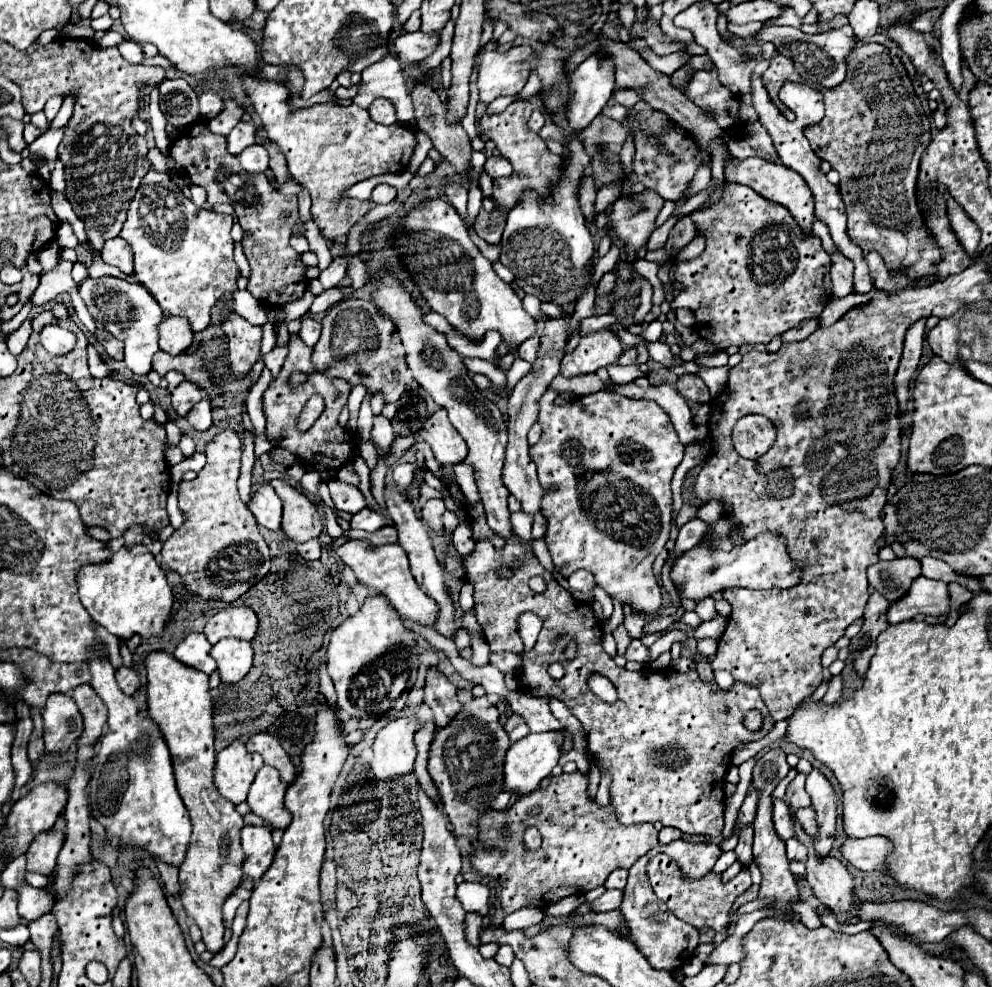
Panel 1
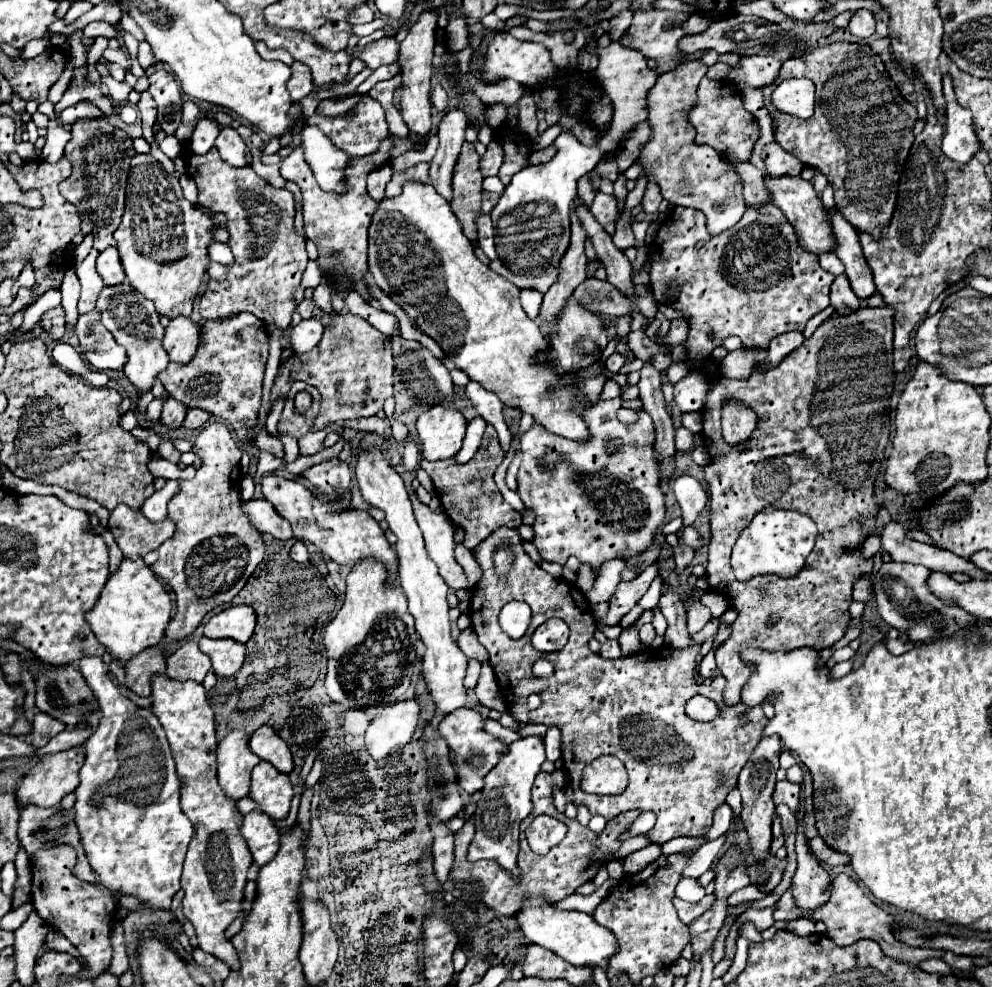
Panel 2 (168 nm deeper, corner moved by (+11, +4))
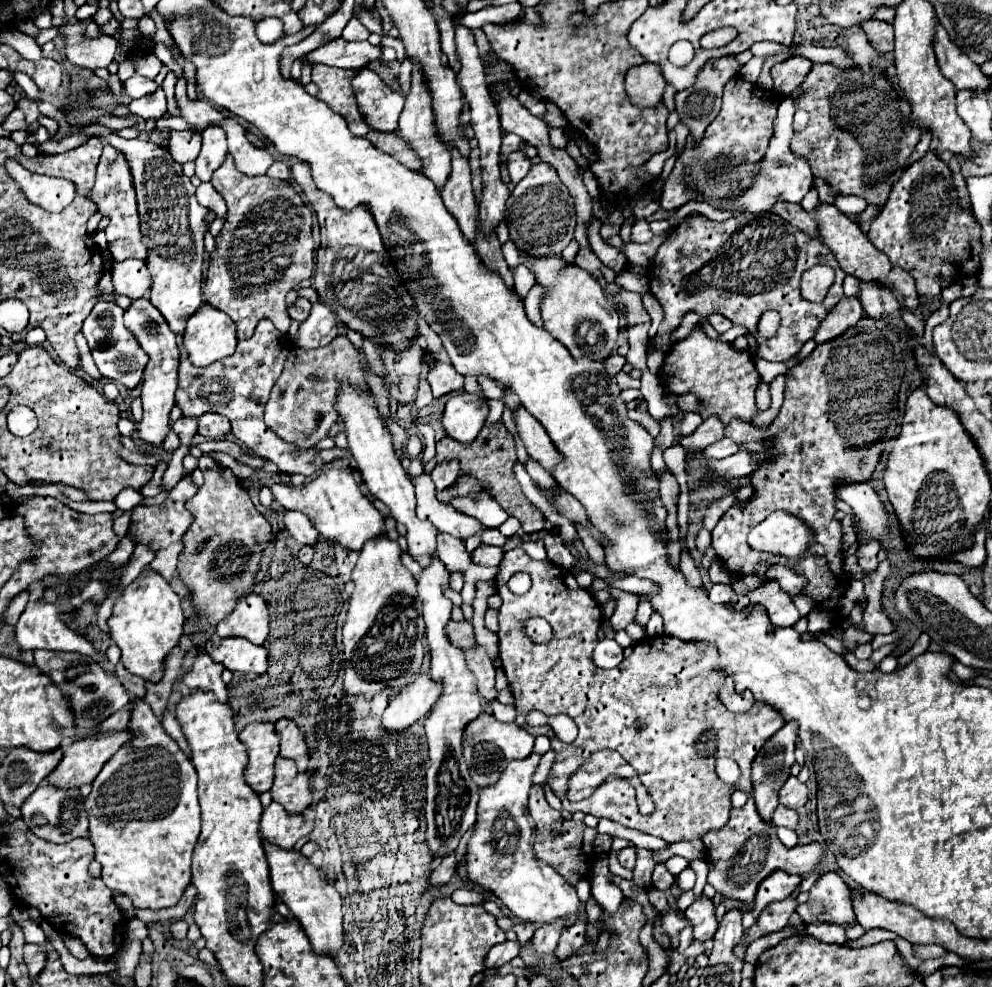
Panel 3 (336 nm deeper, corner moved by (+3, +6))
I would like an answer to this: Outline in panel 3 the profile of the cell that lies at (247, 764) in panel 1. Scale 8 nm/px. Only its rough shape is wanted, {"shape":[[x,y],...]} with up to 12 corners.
{"shape":[[254,722],[240,732],[248,748],[244,778],[268,792],[278,756],[274,724]]}

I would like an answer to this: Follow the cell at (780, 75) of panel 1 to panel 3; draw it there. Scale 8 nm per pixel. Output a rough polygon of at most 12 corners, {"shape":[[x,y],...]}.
{"shape":[[812,64],[792,152],[882,208],[922,134],[884,72]]}

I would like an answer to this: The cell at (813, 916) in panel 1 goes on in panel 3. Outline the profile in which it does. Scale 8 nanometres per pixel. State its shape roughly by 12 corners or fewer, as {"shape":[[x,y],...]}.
{"shape":[[778,806],[772,818],[776,826],[796,830],[798,814]]}

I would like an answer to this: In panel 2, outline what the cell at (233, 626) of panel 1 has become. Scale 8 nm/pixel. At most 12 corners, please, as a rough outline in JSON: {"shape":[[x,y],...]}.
{"shape":[[232,606],[204,626],[208,638],[248,642],[256,626],[250,606]]}

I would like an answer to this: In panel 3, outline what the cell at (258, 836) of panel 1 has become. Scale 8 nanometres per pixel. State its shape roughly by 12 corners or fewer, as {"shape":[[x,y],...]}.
{"shape":[[278,802],[262,812],[266,842],[292,850],[312,832],[304,816],[288,814]]}

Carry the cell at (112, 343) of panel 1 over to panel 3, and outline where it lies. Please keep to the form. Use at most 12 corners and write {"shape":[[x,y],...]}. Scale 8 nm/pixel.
{"shape":[[98,302],[82,332],[100,374],[134,388],[148,354],[122,322]]}

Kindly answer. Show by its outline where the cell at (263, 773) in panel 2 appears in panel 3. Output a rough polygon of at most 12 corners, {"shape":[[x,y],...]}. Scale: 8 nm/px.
{"shape":[[276,758],[272,800],[288,814],[312,802],[308,776]]}

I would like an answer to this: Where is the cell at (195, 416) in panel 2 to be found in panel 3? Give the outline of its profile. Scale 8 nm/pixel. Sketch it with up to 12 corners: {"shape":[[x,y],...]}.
{"shape":[[214,412],[198,418],[198,434],[218,438],[230,432],[228,418]]}

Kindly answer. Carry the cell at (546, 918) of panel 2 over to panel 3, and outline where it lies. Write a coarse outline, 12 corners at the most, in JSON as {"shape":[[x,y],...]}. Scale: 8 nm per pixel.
{"shape":[[540,758],[480,790],[468,880],[536,926],[582,916],[576,890],[532,854]]}

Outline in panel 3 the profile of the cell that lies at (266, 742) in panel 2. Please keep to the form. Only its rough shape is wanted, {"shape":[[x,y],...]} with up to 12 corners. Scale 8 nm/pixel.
{"shape":[[292,720],[276,722],[280,756],[294,760],[300,772],[308,768],[304,734]]}

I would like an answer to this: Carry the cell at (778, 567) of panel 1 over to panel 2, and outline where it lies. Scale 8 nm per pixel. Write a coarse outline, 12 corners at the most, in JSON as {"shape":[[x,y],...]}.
{"shape":[[764,508],[732,548],[734,574],[792,578],[814,548],[816,524]]}

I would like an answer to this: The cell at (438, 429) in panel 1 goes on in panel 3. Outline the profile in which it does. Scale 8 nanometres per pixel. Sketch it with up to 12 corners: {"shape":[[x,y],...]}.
{"shape":[[464,392],[446,402],[446,436],[468,444],[488,416],[486,400]]}

